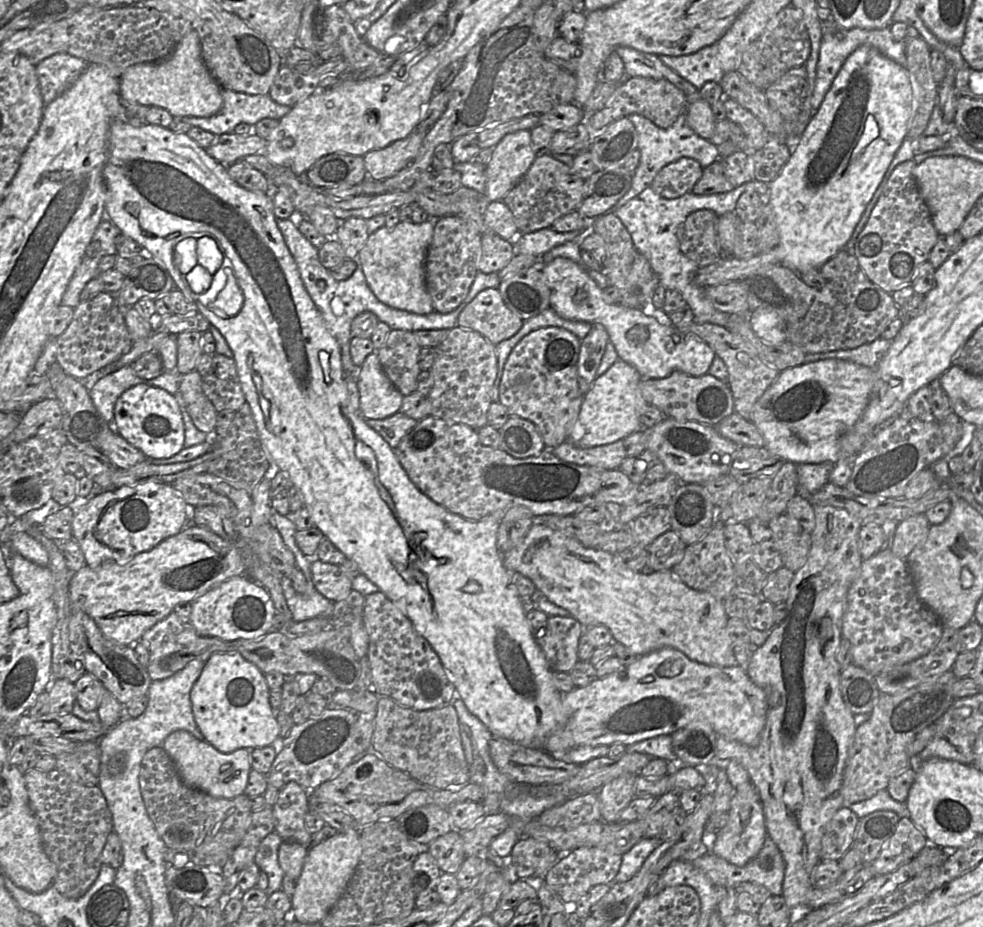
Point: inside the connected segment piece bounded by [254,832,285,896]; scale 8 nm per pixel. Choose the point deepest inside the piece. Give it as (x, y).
(266, 858)

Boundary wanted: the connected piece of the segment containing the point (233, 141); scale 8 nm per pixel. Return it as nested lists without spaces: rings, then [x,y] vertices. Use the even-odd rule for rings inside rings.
[[[233,132],[217,136],[205,150],[223,166],[230,166],[247,156],[263,154],[266,145],[267,141],[254,132],[246,136]]]

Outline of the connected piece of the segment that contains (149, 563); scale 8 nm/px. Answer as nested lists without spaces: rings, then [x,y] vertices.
[[[191,524],[177,535],[163,540],[150,551],[137,554],[125,562],[107,561],[95,568],[85,565],[73,573],[69,589],[71,613],[73,609],[84,611],[107,639],[120,645],[133,646],[147,630],[169,616],[176,605],[192,602],[209,589],[235,576],[248,576],[258,583],[269,594],[275,614],[280,614],[286,622],[292,622],[292,614],[280,585],[282,575],[278,571],[256,560],[256,567],[248,572],[246,560],[234,544],[207,528]]]

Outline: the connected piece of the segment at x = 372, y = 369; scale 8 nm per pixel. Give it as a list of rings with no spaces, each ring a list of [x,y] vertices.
[[[377,351],[367,356],[356,371],[360,395],[359,413],[365,419],[384,419],[400,411],[404,395],[387,377]]]

